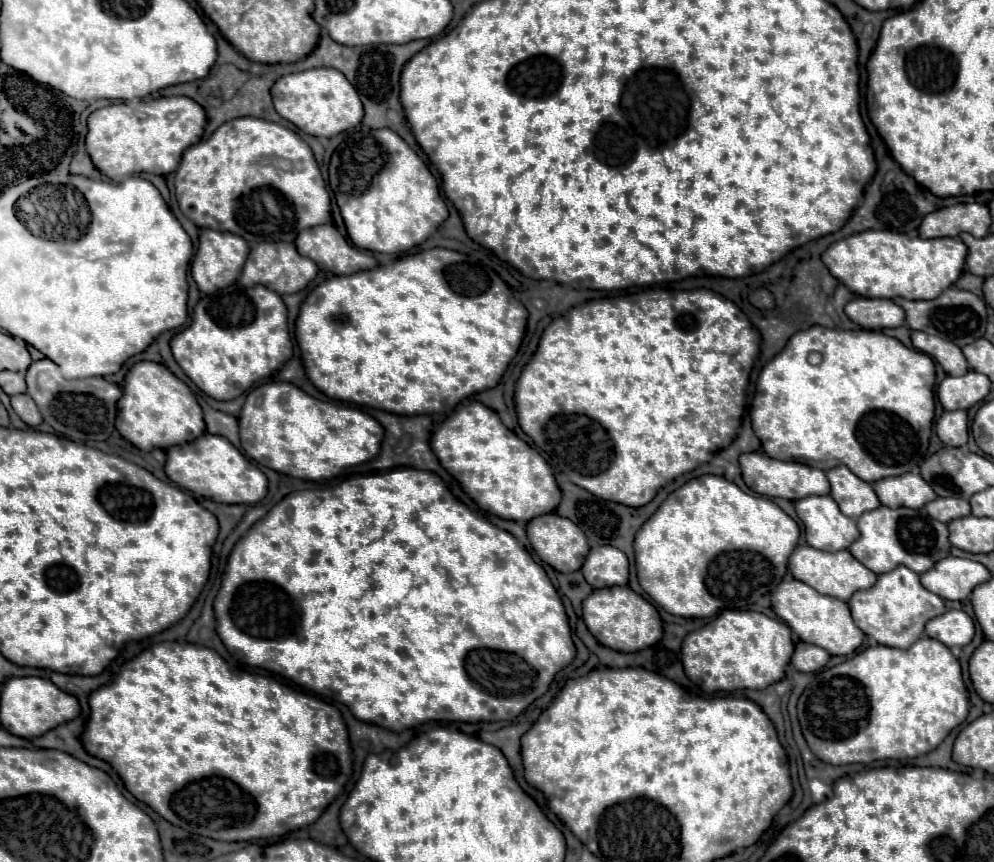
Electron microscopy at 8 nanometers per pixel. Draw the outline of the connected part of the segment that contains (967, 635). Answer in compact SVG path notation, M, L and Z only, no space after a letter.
M948 610L926 624L926 634L948 648L966 646L974 638L974 620L964 610Z

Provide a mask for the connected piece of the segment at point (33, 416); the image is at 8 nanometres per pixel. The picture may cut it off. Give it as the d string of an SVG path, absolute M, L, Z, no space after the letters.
M28 394L12 396L12 408L28 426L38 426L42 422L38 406L32 402L32 398Z

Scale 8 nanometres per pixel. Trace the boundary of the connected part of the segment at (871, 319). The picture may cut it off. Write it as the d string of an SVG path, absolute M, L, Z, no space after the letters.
M854 298L844 306L844 312L852 322L866 330L898 328L904 324L904 310L892 300L882 298Z

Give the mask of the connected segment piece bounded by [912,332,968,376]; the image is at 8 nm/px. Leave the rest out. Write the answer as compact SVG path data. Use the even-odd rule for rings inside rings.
M912 332L912 344L916 350L938 360L940 366L946 370L946 374L960 376L968 372L968 362L962 350L954 342L948 342L948 340L942 340L938 336L930 336L924 332Z

